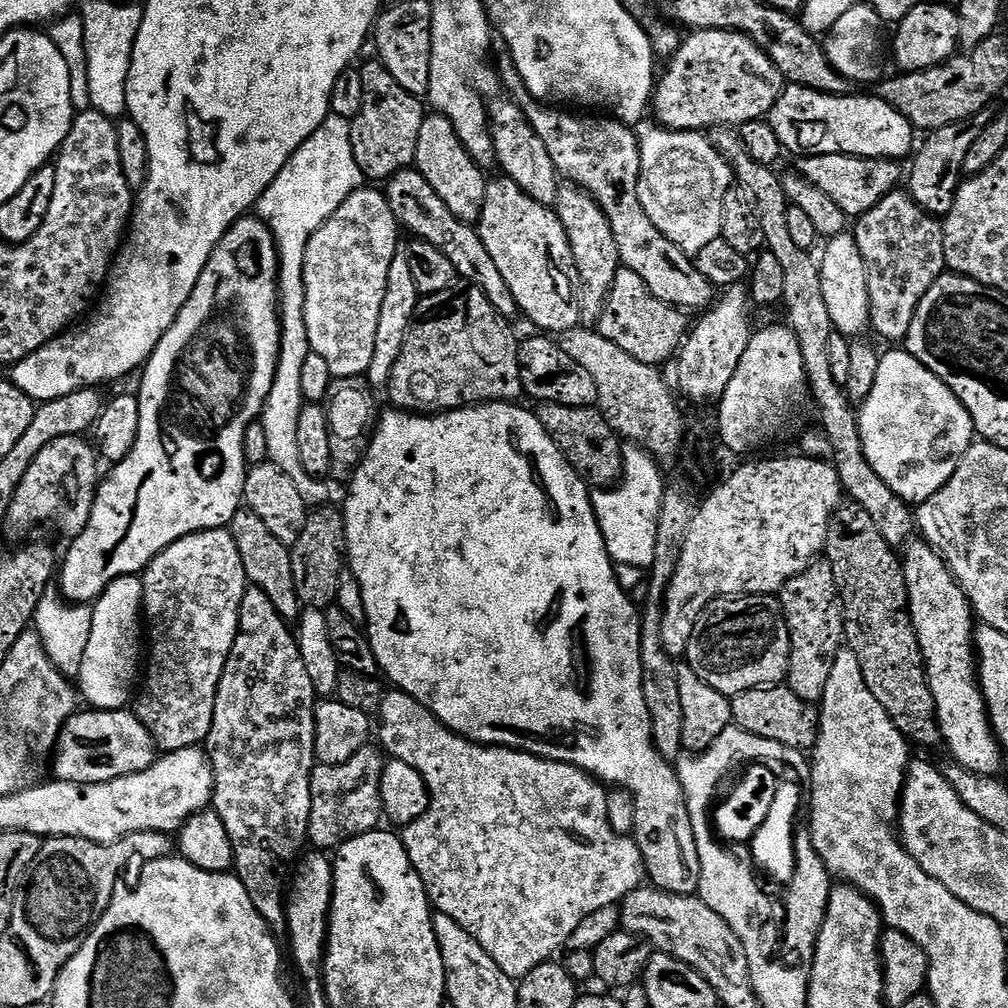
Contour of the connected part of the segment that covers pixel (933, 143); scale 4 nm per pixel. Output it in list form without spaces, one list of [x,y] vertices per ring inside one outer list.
[[[982,111],[968,120],[942,126],[923,137],[921,146],[911,161],[913,164],[910,170],[908,192],[932,216],[943,218],[948,215],[950,206],[954,206],[954,198],[958,194],[962,177],[965,175],[966,153],[977,140],[978,134],[986,130],[989,119],[989,113]]]

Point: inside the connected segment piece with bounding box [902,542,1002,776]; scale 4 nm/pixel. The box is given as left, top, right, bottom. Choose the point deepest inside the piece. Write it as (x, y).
(942, 616)

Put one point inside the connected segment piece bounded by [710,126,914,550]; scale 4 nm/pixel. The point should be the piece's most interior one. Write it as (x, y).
(809, 318)

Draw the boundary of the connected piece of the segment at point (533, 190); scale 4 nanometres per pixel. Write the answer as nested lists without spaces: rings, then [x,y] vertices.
[[[511,98],[496,100],[487,105],[490,117],[492,141],[496,151],[496,164],[501,168],[503,175],[512,180],[539,204],[555,205],[562,187],[562,177],[556,171],[554,158],[550,158],[550,150],[542,143],[542,138],[534,134],[534,130],[528,125],[524,117],[524,111],[520,105]]]

